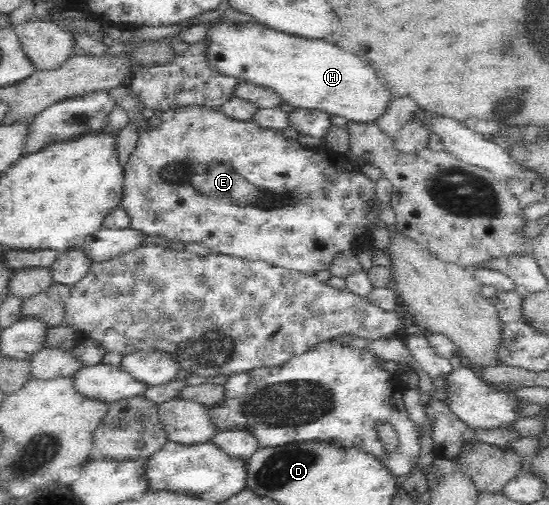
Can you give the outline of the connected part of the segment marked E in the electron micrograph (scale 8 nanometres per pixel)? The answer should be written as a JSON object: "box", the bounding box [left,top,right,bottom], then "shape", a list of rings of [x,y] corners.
{"box":[121,104,382,275],"shape":[[[190,104],[184,106],[175,106],[174,108],[169,108],[169,110],[163,114],[162,116],[162,124],[155,128],[147,127],[145,130],[142,130],[140,133],[140,138],[138,139],[136,148],[134,152],[131,152],[130,158],[127,160],[126,164],[123,166],[124,169],[124,186],[121,200],[121,207],[128,213],[128,216],[131,218],[131,227],[136,230],[140,230],[146,235],[149,236],[164,236],[164,238],[168,238],[168,240],[176,240],[180,242],[202,242],[210,248],[212,254],[216,255],[228,255],[232,257],[242,258],[246,261],[263,261],[267,264],[274,265],[275,267],[280,267],[283,269],[288,269],[291,271],[298,271],[306,273],[307,275],[314,275],[316,272],[320,272],[320,270],[328,270],[329,266],[333,264],[334,260],[342,253],[346,251],[354,252],[356,249],[362,248],[362,246],[368,246],[369,250],[374,247],[372,244],[372,226],[378,222],[378,220],[382,219],[378,216],[378,212],[374,210],[374,206],[368,206],[368,204],[372,204],[372,200],[374,200],[375,194],[375,182],[370,177],[366,176],[359,166],[352,165],[350,163],[348,156],[345,153],[338,153],[334,150],[331,150],[326,145],[322,146],[321,143],[318,144],[317,147],[308,148],[304,146],[297,139],[288,139],[284,138],[284,134],[280,130],[274,130],[273,128],[264,128],[260,127],[260,125],[254,123],[253,121],[238,121],[233,120],[232,118],[226,116],[224,112],[222,112],[220,107],[210,107],[210,106],[202,106],[201,104]]]}

